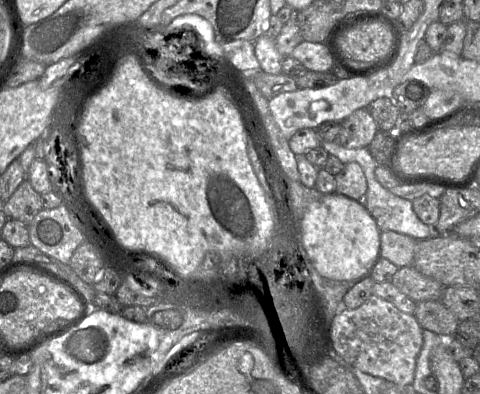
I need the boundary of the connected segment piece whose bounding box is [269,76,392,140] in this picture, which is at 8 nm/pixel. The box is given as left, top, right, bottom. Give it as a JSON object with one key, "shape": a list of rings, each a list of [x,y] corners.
{"shape":[[[351,77],[338,80],[335,84],[323,88],[304,88],[296,91],[283,92],[269,100],[269,108],[283,135],[289,140],[299,129],[316,129],[325,121],[343,121],[355,110],[366,108],[371,102],[381,97],[390,97],[392,83],[389,80],[386,84],[374,86],[368,78]]]}

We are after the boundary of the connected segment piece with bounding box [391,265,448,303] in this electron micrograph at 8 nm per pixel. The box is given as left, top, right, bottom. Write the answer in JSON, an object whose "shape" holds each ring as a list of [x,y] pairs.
{"shape":[[[413,265],[400,267],[391,282],[416,303],[440,300],[444,288],[448,287],[423,275]]]}

